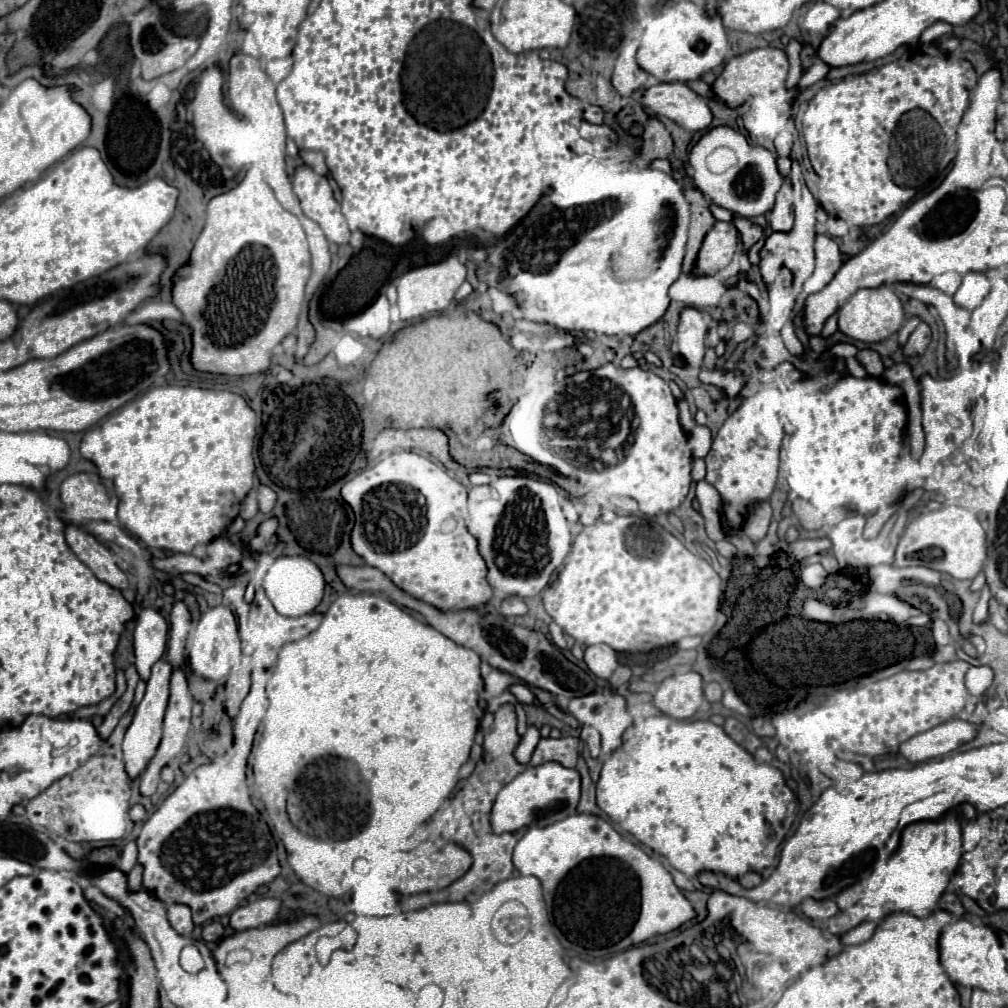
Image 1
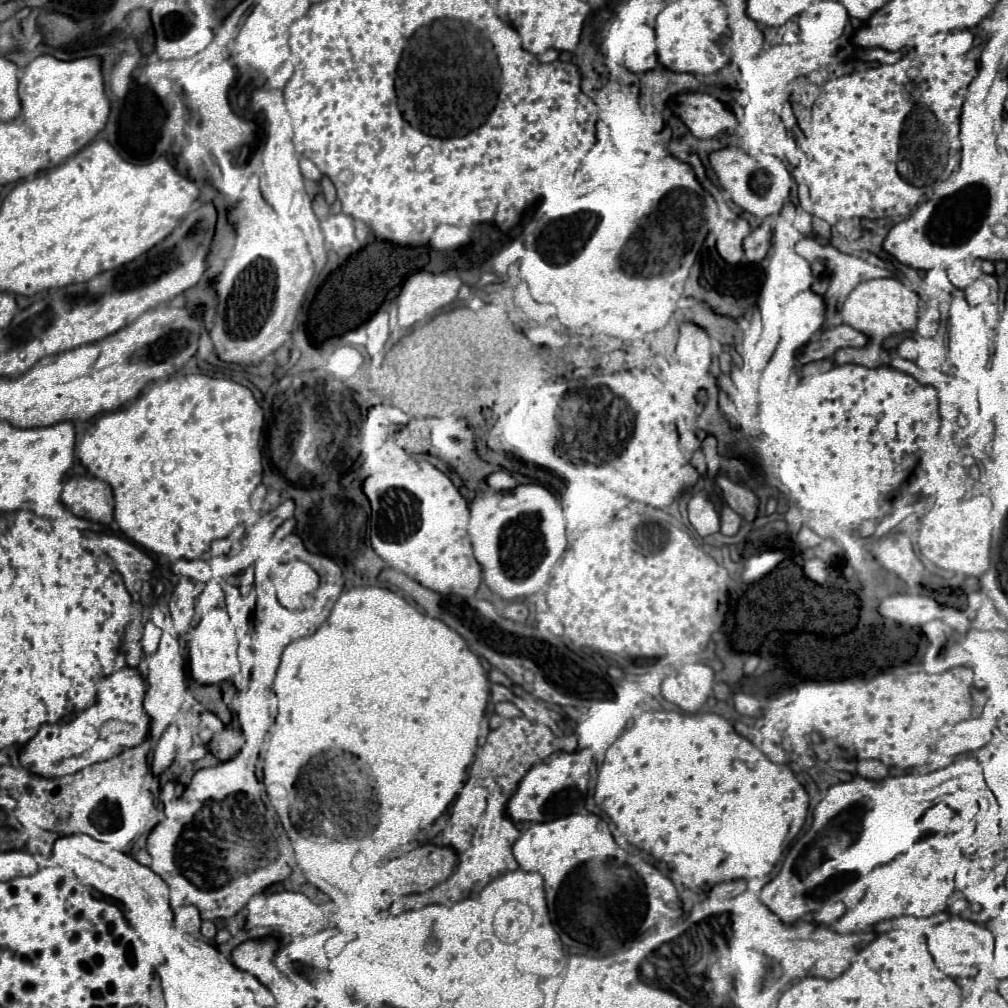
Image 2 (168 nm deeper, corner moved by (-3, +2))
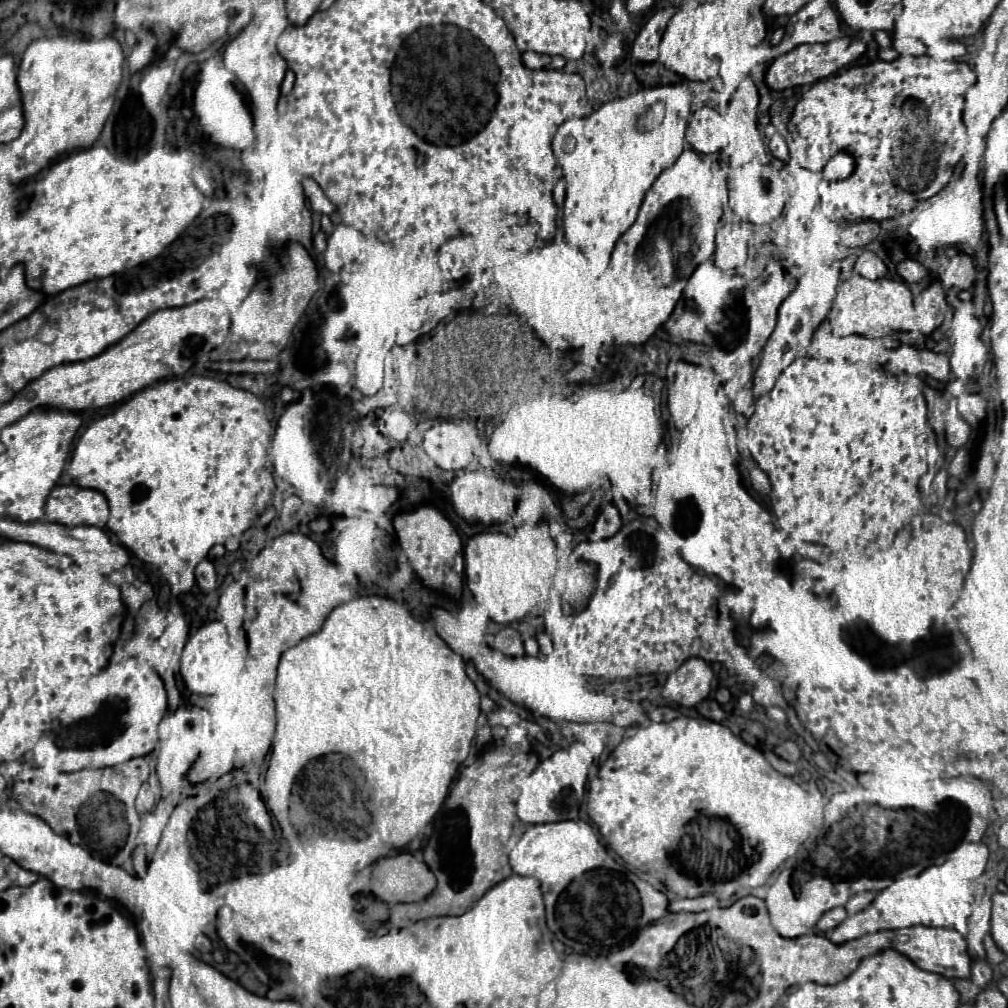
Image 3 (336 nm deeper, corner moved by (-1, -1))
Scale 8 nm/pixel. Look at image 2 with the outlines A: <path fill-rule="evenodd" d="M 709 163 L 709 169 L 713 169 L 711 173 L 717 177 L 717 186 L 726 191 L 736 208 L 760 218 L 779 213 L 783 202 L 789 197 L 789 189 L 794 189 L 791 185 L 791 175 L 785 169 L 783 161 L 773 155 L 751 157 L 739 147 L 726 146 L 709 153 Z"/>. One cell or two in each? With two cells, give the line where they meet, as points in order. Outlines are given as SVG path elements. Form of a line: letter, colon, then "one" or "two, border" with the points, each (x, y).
A: one

